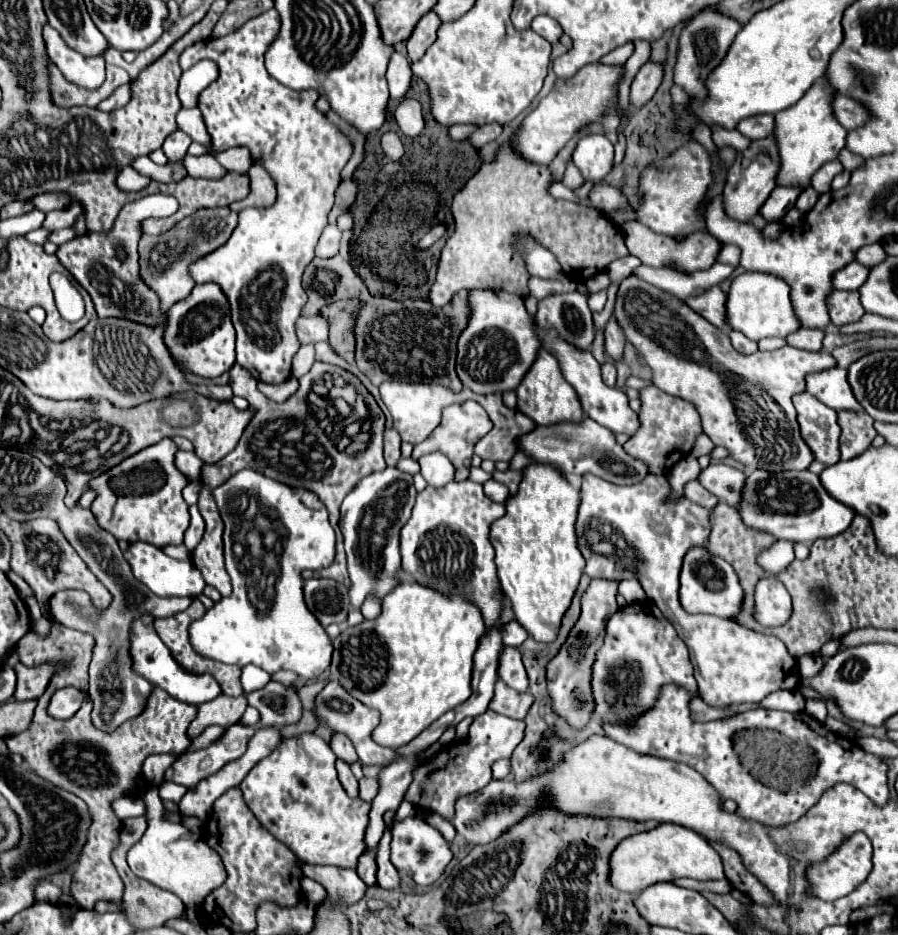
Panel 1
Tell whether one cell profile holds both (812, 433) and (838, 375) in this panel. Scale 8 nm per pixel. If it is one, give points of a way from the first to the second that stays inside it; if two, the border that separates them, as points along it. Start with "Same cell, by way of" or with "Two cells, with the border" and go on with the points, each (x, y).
Two cells, with the border (806, 390), (807, 393), (819, 399), (821, 403), (836, 410)

